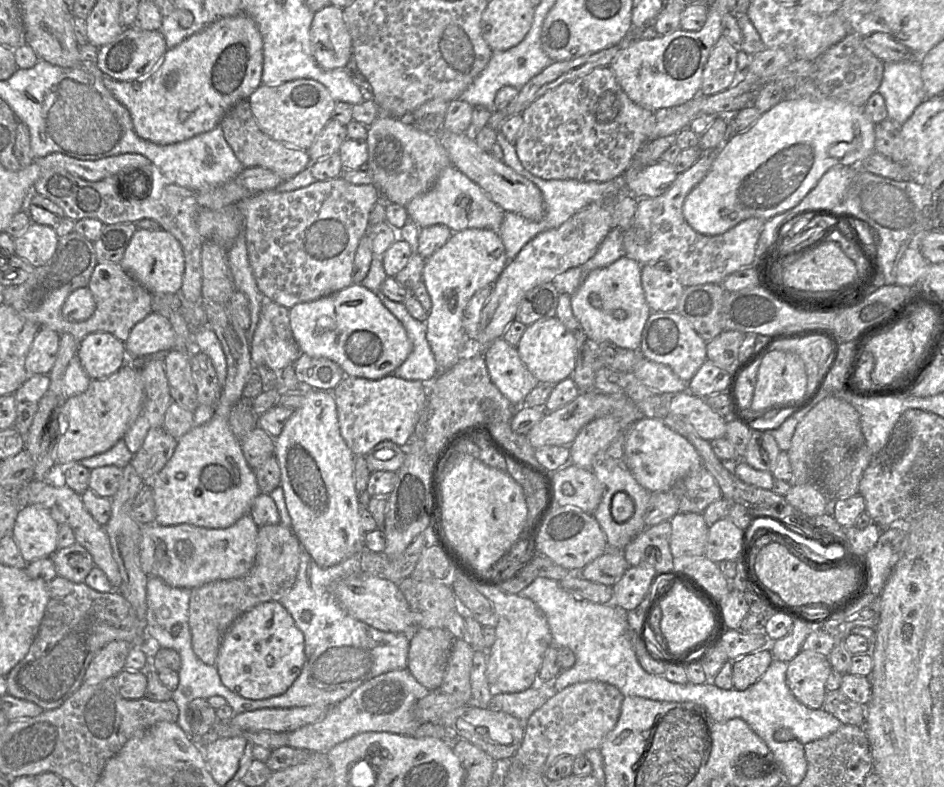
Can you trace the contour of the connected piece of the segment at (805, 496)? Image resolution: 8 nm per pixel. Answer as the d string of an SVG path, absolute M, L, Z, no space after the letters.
M792 484L785 499L806 516L819 516L826 512L834 516L834 502L836 500L829 500L817 486Z

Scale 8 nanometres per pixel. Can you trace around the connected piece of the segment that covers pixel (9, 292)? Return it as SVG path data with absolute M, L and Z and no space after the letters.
M77 232L59 237L53 257L43 266L36 267L33 274L22 284L6 286L3 291L4 302L13 307L27 320L49 328L59 335L71 334L79 343L91 331L75 331L77 322L70 322L62 315L62 307L67 297L76 289L87 287L98 264L93 242Z

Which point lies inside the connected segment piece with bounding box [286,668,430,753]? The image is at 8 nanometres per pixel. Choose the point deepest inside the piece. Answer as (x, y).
(385, 703)

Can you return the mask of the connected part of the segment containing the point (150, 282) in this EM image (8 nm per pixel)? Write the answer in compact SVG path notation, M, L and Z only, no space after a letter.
M137 228L119 264L152 294L180 293L185 271L184 253L180 242L164 229Z

